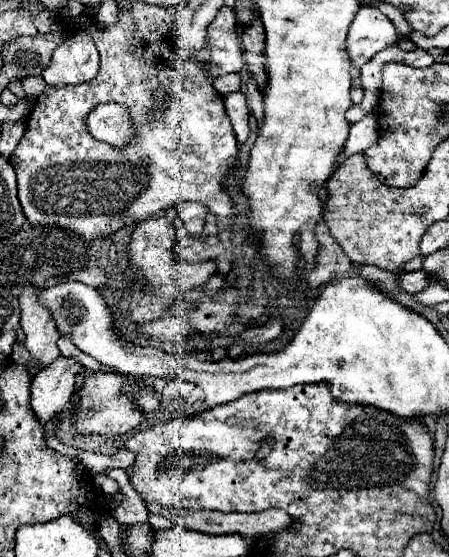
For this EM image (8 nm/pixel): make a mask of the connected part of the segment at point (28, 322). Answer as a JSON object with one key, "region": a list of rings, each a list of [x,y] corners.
{"region":[[[22,287],[20,307],[22,307],[22,331],[26,333],[26,349],[42,363],[42,367],[50,365],[60,357],[60,349],[56,345],[60,333],[50,315],[50,311],[40,305],[38,295],[44,287]]]}

